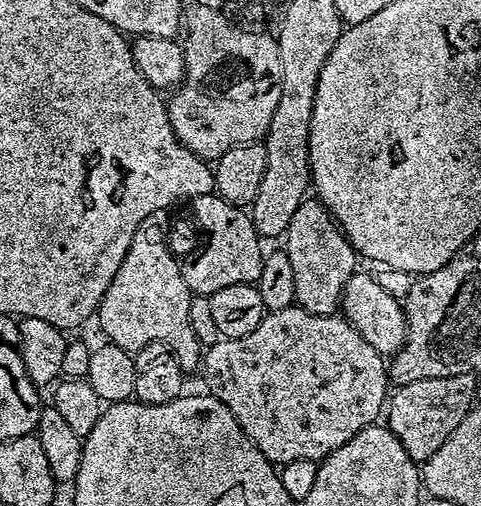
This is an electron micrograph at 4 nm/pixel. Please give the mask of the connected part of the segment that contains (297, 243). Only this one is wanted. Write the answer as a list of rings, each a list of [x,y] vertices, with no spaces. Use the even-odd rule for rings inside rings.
[[[305,199],[288,221],[288,229],[282,236],[282,250],[292,265],[295,287],[332,287],[339,294],[342,279],[350,279],[358,269],[360,257],[329,211],[316,199]],[[340,251],[346,254],[346,268],[340,277]]]

